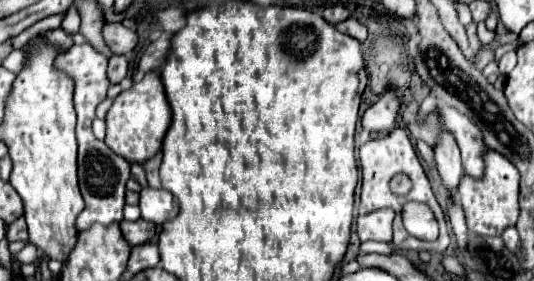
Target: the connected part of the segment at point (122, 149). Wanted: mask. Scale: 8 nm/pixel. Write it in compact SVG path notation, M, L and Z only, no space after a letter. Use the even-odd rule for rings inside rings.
M158 72L144 74L140 82L134 82L130 90L124 90L114 100L106 114L106 144L108 148L128 160L130 164L144 164L160 152L162 138L170 126L170 106L164 94L164 86Z

